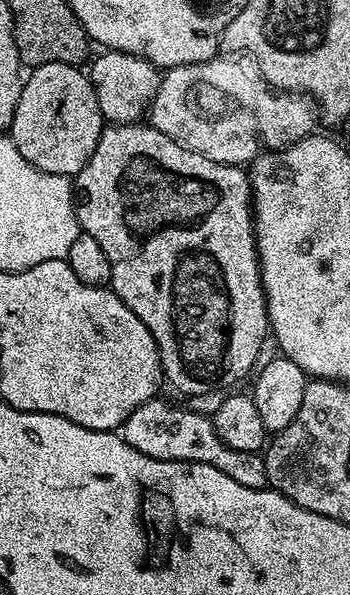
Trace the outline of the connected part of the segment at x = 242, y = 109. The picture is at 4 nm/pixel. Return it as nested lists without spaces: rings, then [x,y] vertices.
[[[218,54],[211,60],[195,62],[194,64],[181,64],[177,68],[168,69],[168,71],[162,75],[159,90],[155,94],[153,103],[149,106],[147,120],[155,130],[159,130],[163,134],[167,134],[167,138],[171,138],[175,142],[179,142],[184,148],[195,150],[195,154],[203,154],[203,158],[211,158],[220,164],[245,166],[257,159],[259,155],[259,147],[257,148],[257,143],[261,143],[262,145],[260,147],[265,150],[290,148],[290,146],[292,146],[295,142],[302,140],[304,136],[310,135],[310,133],[314,131],[313,123],[315,125],[318,123],[319,112],[313,101],[306,98],[304,95],[275,90],[272,84],[268,84],[266,82],[264,76],[261,75],[261,72],[257,69],[257,65],[253,63],[252,59],[234,58],[229,54]]]

